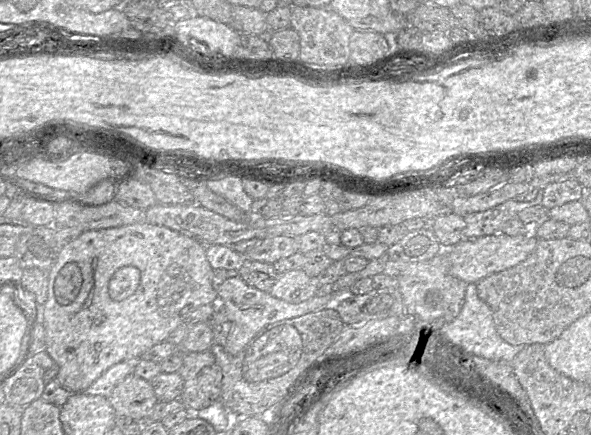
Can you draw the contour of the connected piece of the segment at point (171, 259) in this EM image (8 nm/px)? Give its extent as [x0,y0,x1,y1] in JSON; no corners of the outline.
[44,222,335,393]

